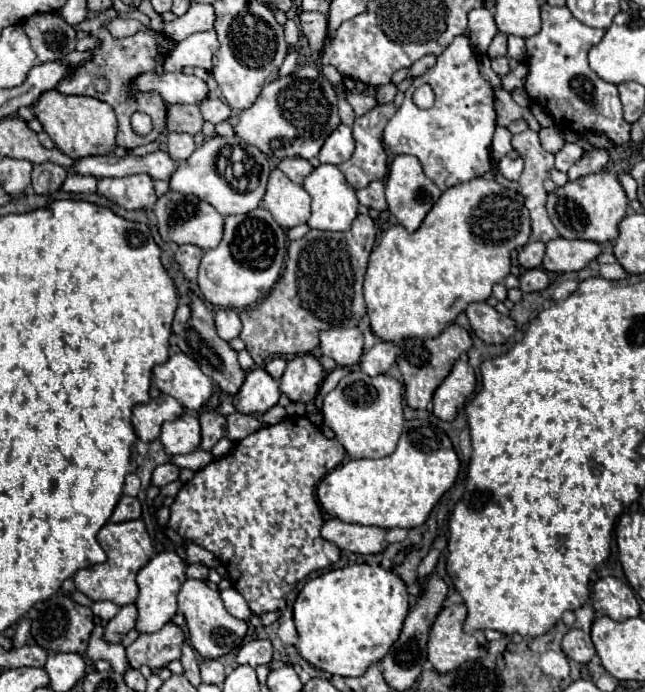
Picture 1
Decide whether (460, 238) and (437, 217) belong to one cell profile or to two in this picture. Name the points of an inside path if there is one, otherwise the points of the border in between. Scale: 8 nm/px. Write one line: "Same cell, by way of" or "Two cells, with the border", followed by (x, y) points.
Same cell, by way of (446, 229)

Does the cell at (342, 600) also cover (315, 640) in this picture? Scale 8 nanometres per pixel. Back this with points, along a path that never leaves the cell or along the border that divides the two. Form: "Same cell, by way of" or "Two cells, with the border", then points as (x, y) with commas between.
Same cell, by way of (327, 628)

